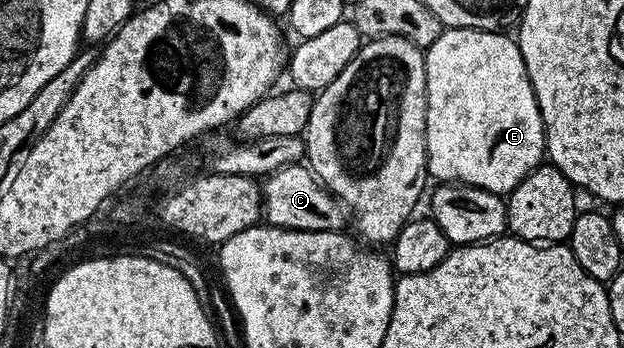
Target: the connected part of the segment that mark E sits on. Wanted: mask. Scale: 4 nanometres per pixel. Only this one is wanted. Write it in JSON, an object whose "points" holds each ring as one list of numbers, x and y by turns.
{"points":[[448,28,424,50,428,93,426,156,428,173,437,178,437,183,477,186,507,196,545,157,544,125,524,63,524,51,515,37,508,36,494,30]]}

